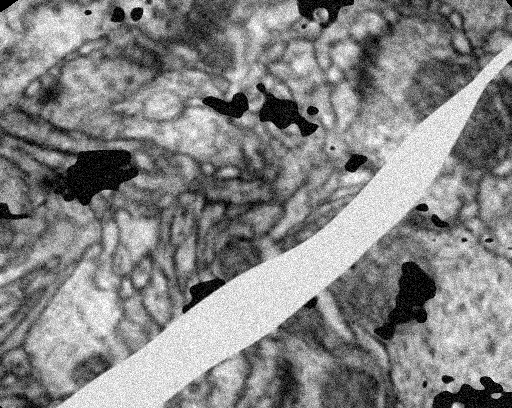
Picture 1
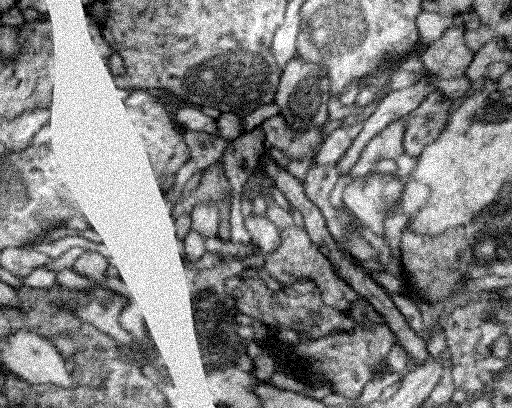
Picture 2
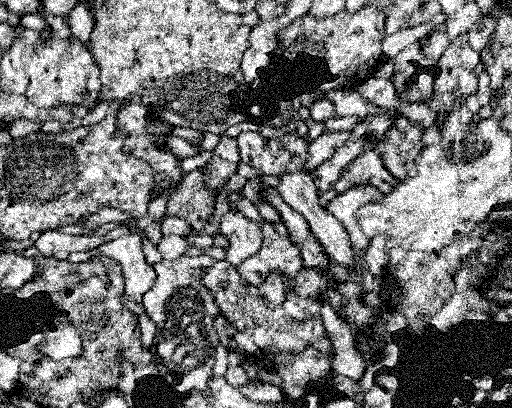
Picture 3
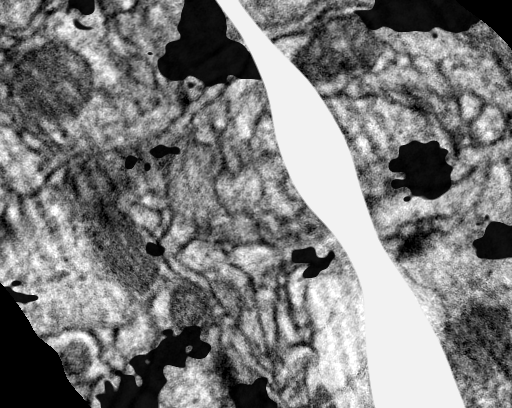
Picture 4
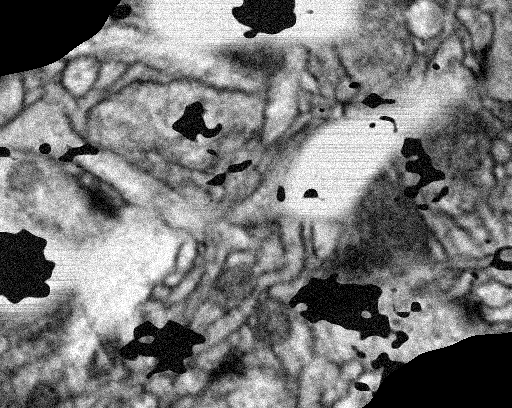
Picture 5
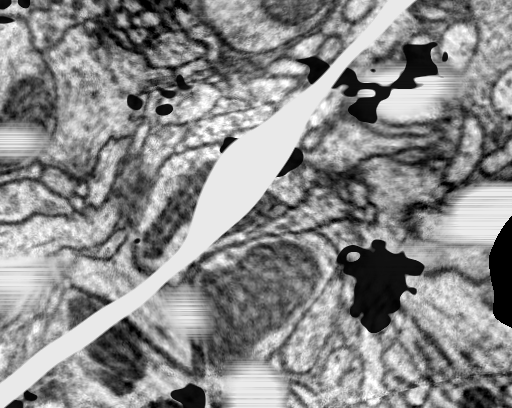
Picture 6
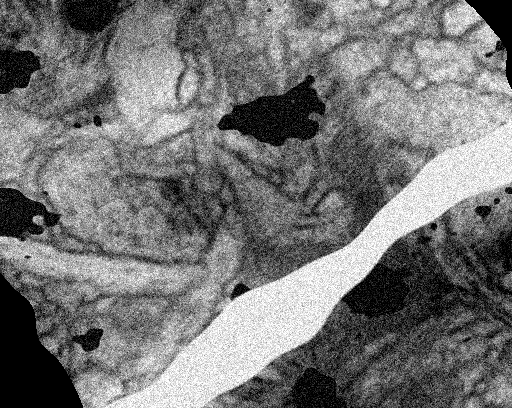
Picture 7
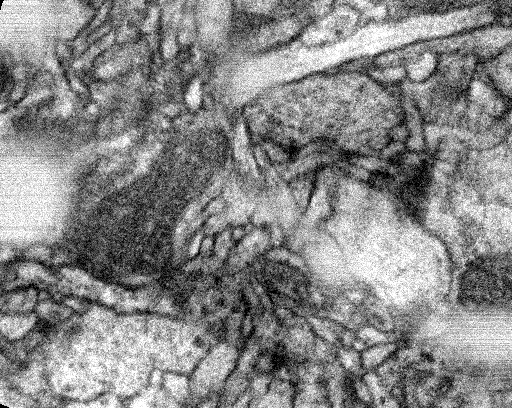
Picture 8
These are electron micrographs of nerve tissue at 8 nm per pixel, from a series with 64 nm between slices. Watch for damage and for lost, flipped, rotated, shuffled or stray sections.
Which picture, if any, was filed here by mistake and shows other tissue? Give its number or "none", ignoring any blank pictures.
6

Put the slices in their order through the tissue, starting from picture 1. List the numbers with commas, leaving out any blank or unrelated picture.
1, 2, 3, 4, 5, 7, 8

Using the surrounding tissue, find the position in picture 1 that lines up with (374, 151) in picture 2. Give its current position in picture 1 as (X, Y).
(157, 284)

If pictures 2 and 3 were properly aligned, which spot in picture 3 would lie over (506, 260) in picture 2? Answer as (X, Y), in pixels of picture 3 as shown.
(501, 272)

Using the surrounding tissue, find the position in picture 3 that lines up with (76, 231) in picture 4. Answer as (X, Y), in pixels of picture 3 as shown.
(156, 78)

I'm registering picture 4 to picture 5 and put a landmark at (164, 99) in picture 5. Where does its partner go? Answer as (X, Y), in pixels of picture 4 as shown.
(400, 119)

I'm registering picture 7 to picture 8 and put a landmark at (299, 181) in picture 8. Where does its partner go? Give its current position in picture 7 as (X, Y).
(180, 154)

